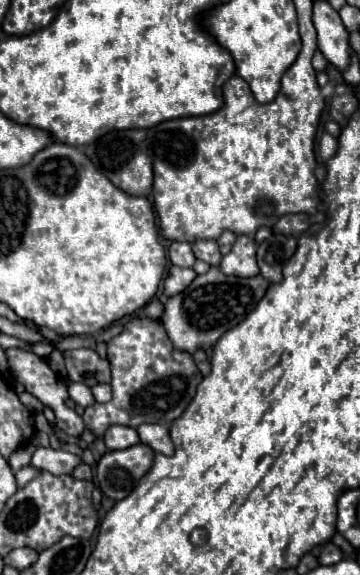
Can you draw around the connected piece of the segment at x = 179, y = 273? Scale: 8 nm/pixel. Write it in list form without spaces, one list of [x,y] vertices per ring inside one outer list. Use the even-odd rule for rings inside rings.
[[[172,265],[170,271],[168,271],[168,277],[164,279],[164,293],[168,297],[178,295],[180,291],[184,291],[194,281],[194,277],[196,277],[196,271],[194,269],[190,269],[190,267],[184,269],[184,267]]]

